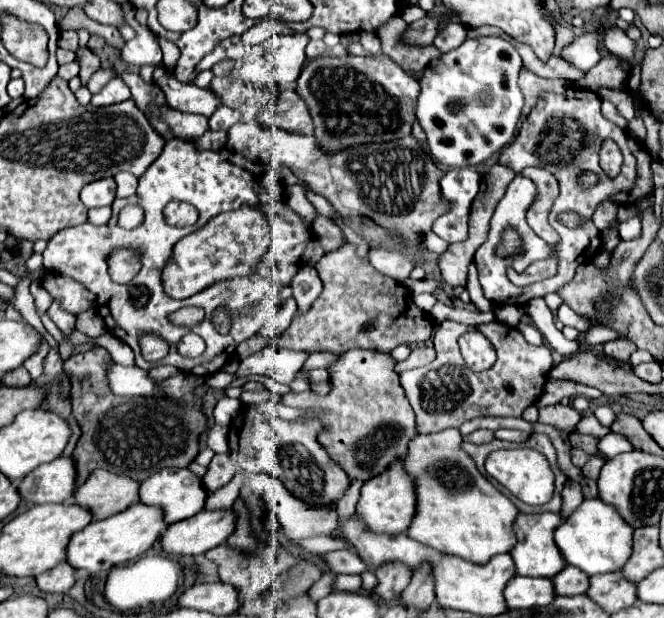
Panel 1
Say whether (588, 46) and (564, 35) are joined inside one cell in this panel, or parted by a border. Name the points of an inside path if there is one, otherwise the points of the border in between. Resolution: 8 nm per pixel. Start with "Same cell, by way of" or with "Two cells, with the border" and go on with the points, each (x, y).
Two cells, with the border (562, 58), (562, 48), (568, 46), (570, 42), (574, 42), (574, 38), (576, 38), (577, 33)

